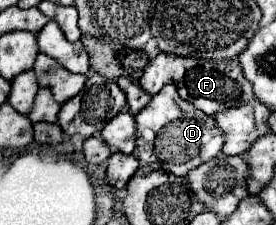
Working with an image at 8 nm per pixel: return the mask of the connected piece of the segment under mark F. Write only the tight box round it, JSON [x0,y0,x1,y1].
[140,53,254,115]

